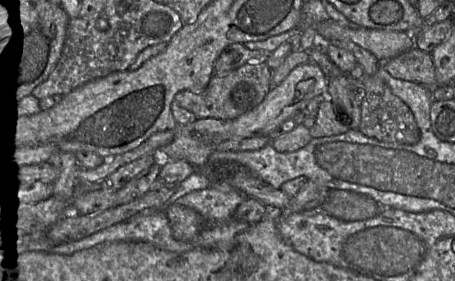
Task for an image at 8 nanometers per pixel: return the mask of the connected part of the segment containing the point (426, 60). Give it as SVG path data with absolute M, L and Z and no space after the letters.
M416 46L388 60L385 68L394 78L419 83L428 88L437 86L431 54Z

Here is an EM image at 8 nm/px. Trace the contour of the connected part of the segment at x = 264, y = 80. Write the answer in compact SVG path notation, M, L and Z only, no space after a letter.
M266 62L245 63L222 76L211 78L206 88L200 93L183 90L176 94L175 100L191 110L197 118L217 118L233 120L258 106L272 89L273 70Z

